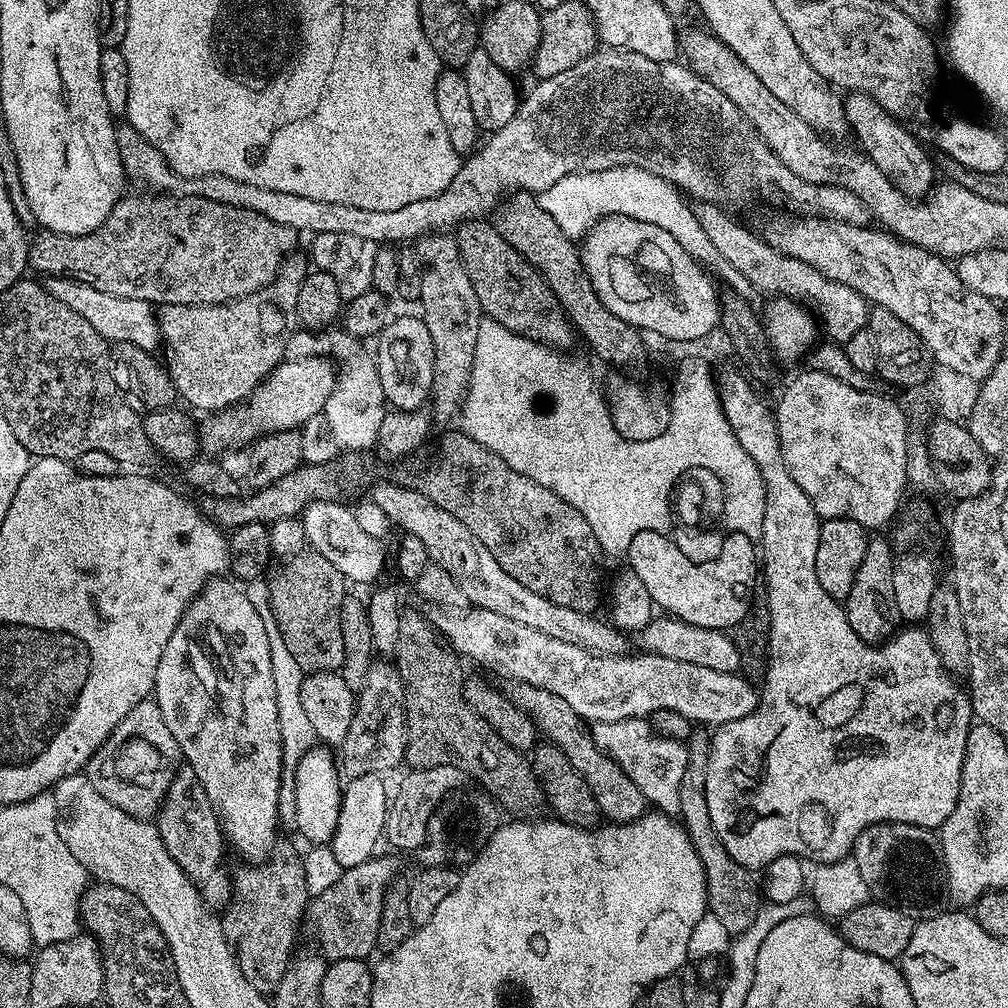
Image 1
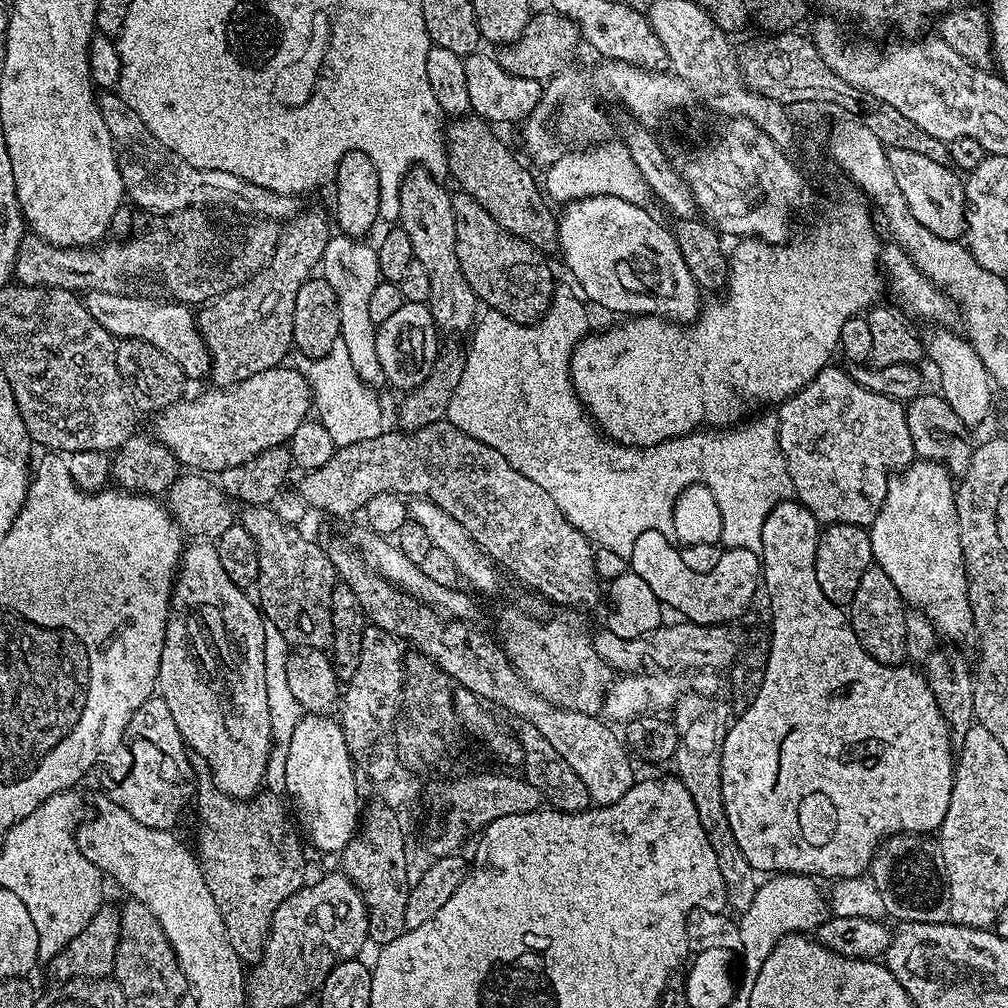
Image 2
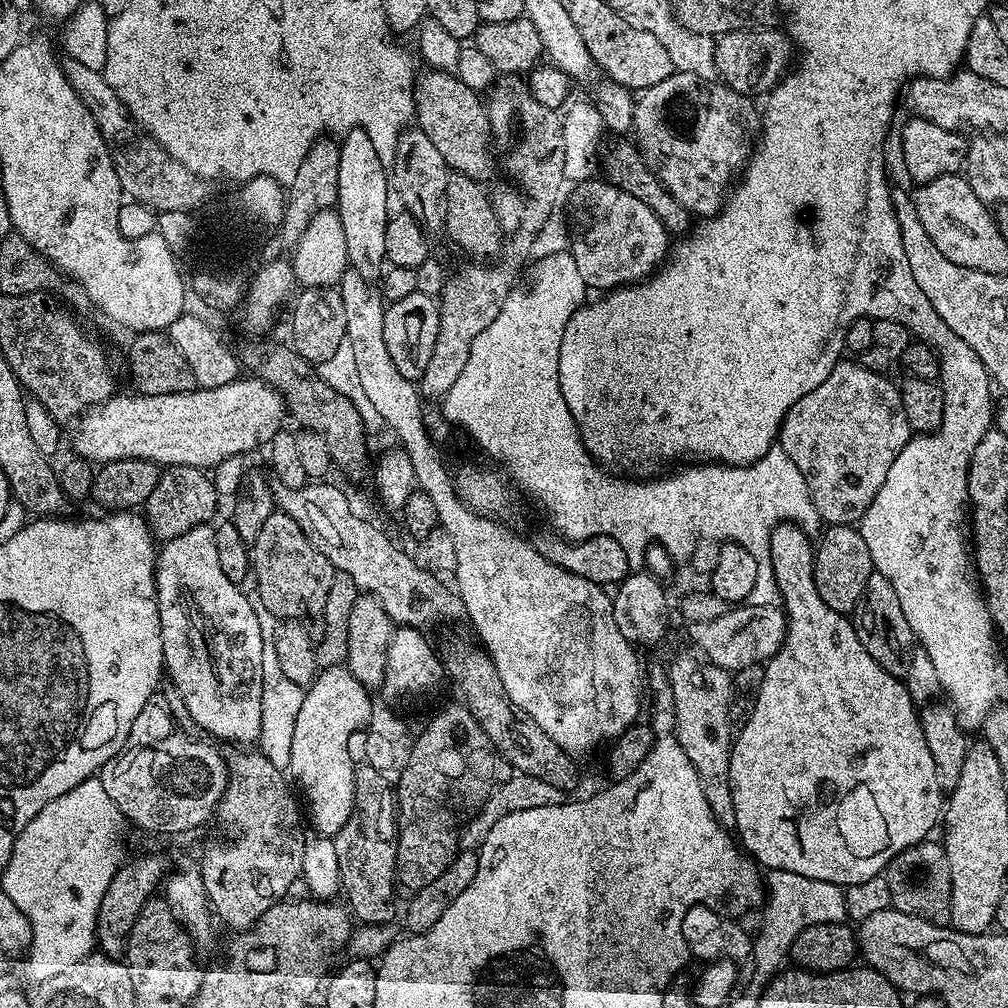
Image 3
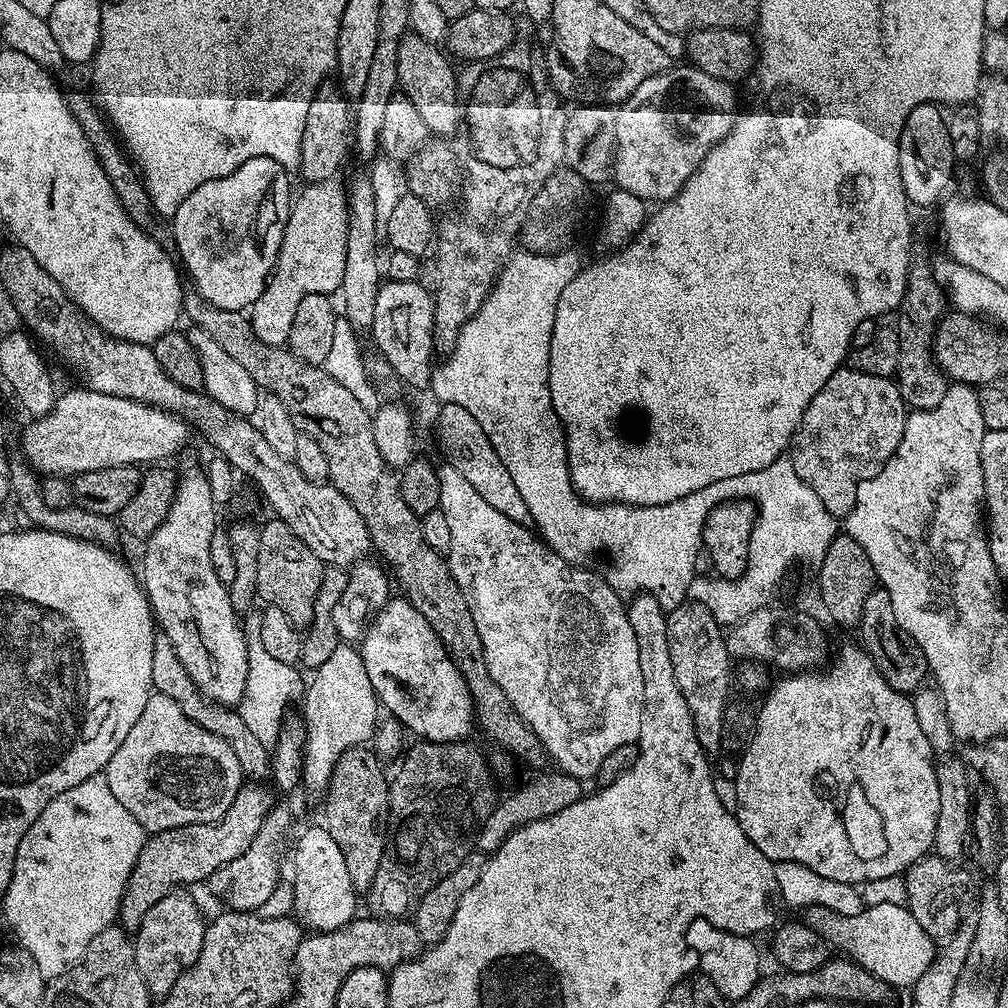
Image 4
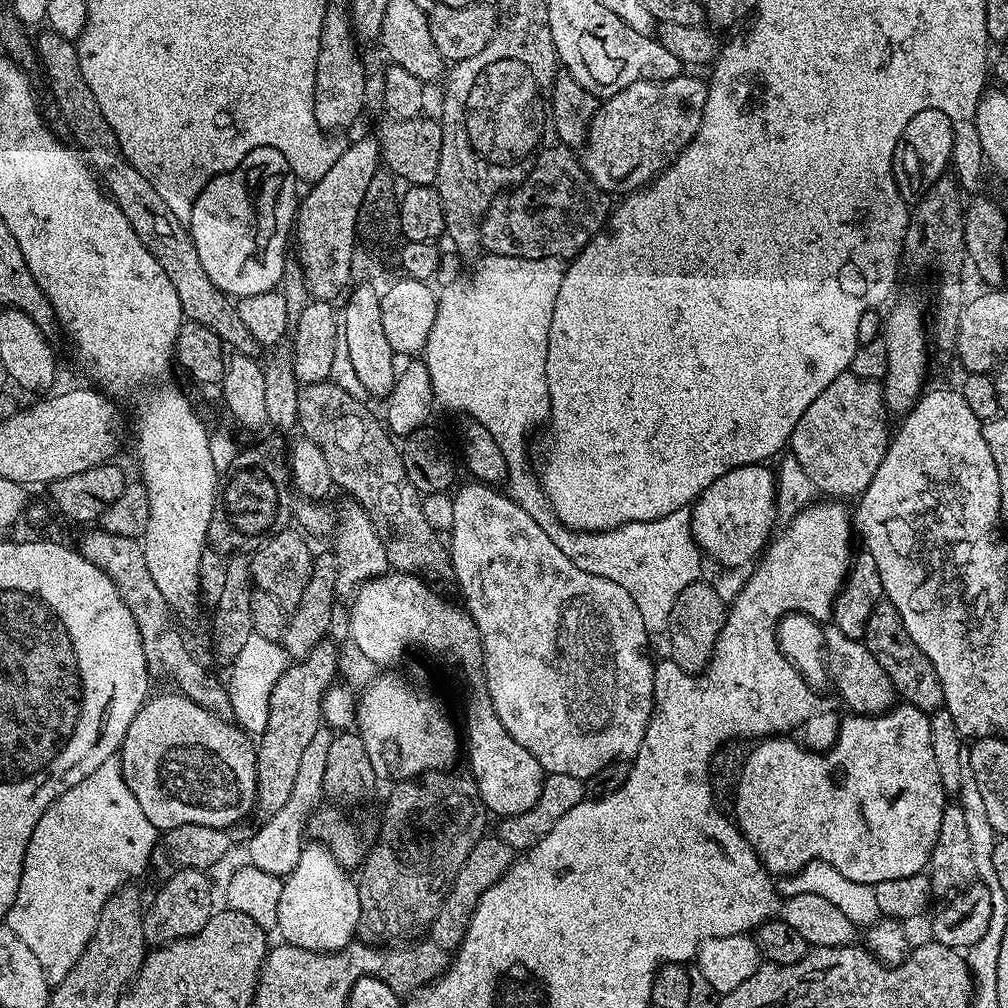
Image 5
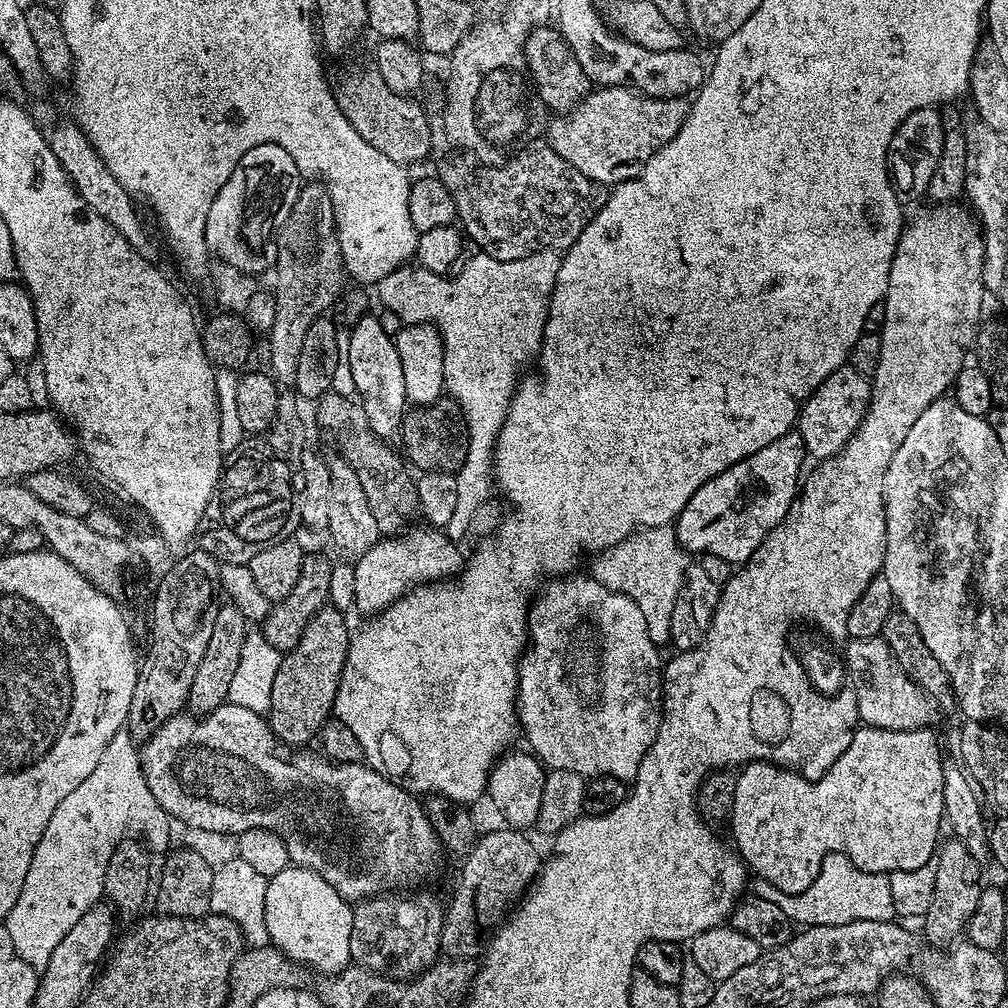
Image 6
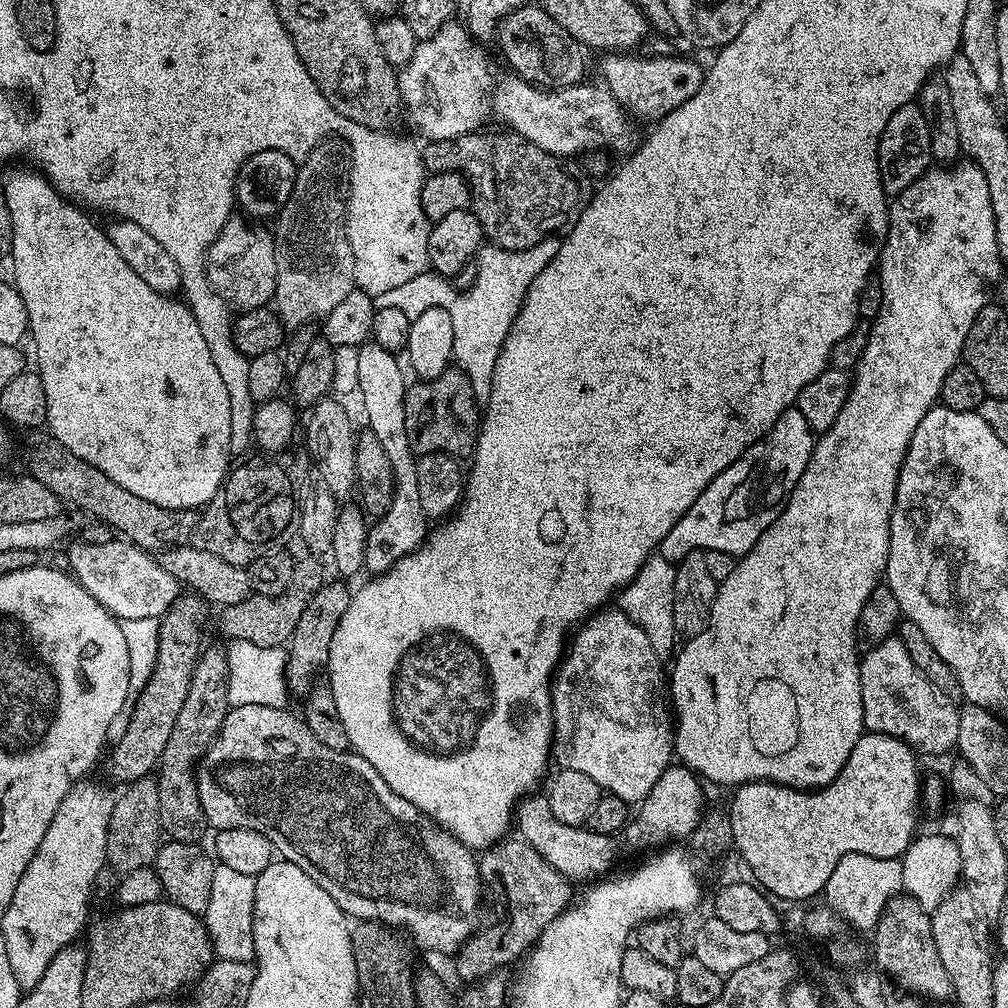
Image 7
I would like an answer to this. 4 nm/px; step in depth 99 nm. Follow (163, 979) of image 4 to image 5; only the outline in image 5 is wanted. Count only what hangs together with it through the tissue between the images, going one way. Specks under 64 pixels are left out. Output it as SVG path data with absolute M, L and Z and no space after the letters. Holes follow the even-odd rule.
M178 868L156 892L152 904L147 905L144 913L144 939L149 945L159 946L198 934L202 926L212 917L212 891L214 885L209 873L199 868Z

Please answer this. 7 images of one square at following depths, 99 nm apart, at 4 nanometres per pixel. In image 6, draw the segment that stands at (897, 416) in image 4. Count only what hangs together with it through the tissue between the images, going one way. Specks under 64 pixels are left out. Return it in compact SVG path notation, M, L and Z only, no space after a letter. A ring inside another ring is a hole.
M845 366L834 370L822 386L818 386L798 408L798 431L804 451L813 461L819 462L837 456L850 442L854 430L862 422L862 418L868 413L868 403L872 400L872 382L869 377L858 374L851 366Z

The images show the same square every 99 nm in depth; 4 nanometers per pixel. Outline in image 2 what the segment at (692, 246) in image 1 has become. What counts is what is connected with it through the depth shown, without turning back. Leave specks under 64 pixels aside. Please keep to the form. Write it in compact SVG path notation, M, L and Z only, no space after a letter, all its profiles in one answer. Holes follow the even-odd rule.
M617 139L609 144L604 143L567 152L565 156L558 158L558 162L547 165L545 172L548 173L545 174L544 180L542 176L542 188L549 201L563 206L587 196L613 196L641 206L649 203L647 200L650 200L650 193L646 178L642 178L638 166L634 166L630 150Z

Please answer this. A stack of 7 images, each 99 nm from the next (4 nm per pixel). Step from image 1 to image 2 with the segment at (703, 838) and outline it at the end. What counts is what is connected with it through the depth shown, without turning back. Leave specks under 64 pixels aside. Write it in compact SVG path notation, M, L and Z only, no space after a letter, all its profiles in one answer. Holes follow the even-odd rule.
M691 690L685 691L676 701L676 707L670 716L679 740L674 757L675 775L690 792L690 802L694 802L694 810L698 810L698 822L702 822L702 830L706 830L714 858L718 858L718 870L722 870L722 882L726 882L728 908L739 914L750 910L750 902L754 902L758 873L750 866L750 862L746 862L746 854L742 854L734 838L734 830L730 830L730 818L726 818L726 806L722 802L720 767L722 746L726 742L730 723L730 708L727 703L724 705L715 704L716 702L711 696L703 696Z

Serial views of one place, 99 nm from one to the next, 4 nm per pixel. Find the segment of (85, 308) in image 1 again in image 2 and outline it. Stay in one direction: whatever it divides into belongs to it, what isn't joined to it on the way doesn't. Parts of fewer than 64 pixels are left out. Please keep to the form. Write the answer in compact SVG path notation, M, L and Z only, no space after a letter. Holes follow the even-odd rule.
M90 292L83 297L83 304L102 329L120 340L141 340L158 346L162 354L174 358L189 381L200 380L212 371L212 359L206 342L196 326L196 316L187 304L167 302L159 304L156 300L147 300L144 296L124 296L118 292Z

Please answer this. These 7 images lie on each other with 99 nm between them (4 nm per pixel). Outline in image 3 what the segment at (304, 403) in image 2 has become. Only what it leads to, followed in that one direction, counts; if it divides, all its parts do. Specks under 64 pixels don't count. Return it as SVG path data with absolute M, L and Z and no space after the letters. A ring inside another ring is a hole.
M238 378L226 386L198 388L182 394L154 394L153 396L121 396L115 394L102 404L89 408L75 421L76 433L72 436L72 448L81 460L108 464L112 460L149 460L161 466L177 464L212 470L223 460L232 460L243 452L252 452L259 444L267 445L272 436L281 431L280 423L286 420L284 399L255 378Z

